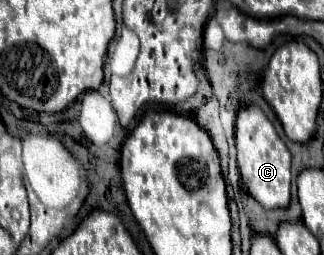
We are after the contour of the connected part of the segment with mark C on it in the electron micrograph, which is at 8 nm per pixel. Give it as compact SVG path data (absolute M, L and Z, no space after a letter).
M251 105L239 111L237 125L235 125L235 139L237 139L237 163L241 183L245 185L247 193L261 203L265 209L279 209L289 207L291 199L291 155L285 143L279 139L273 123L265 117L265 113Z

